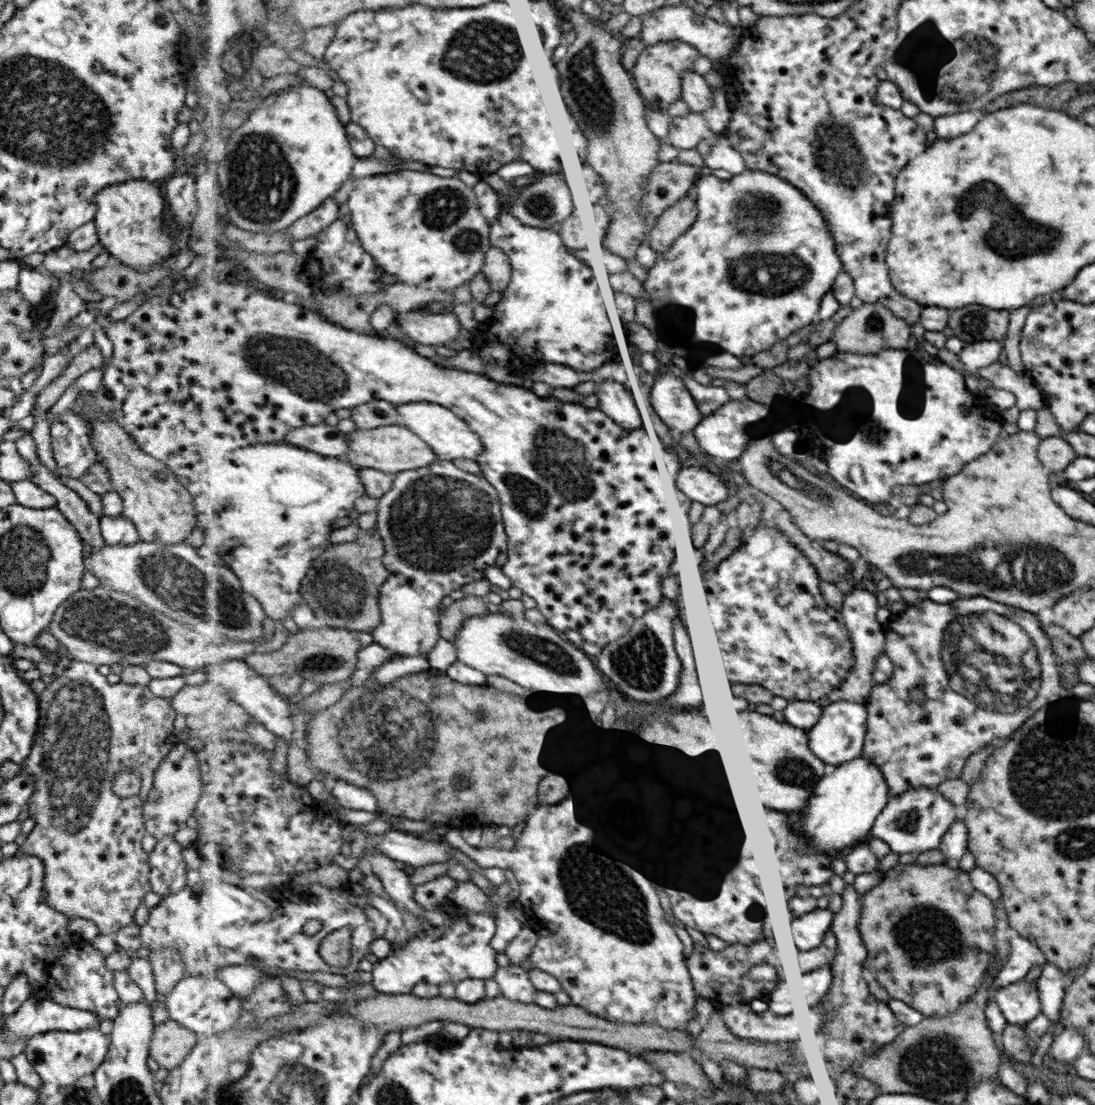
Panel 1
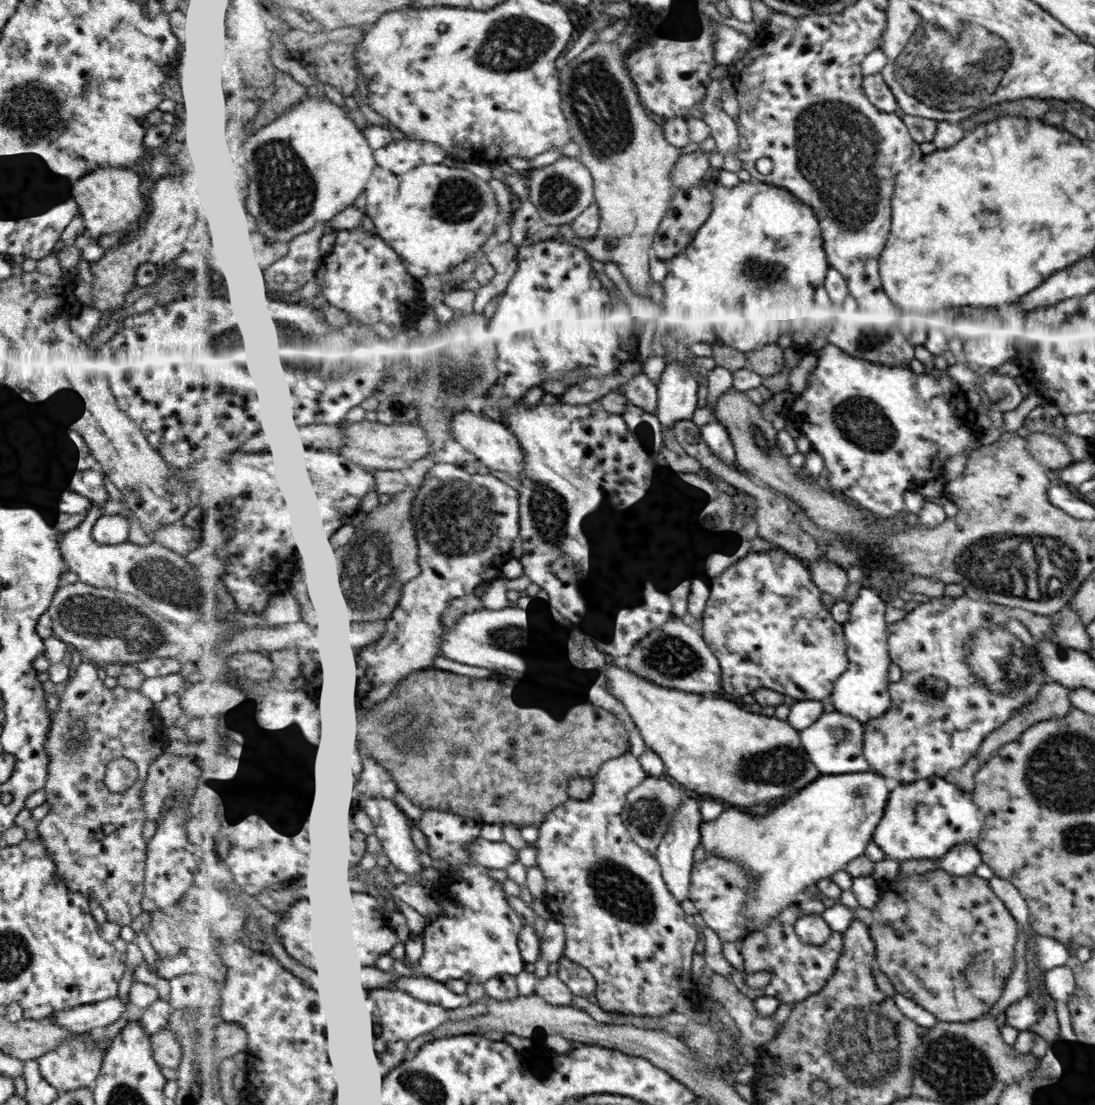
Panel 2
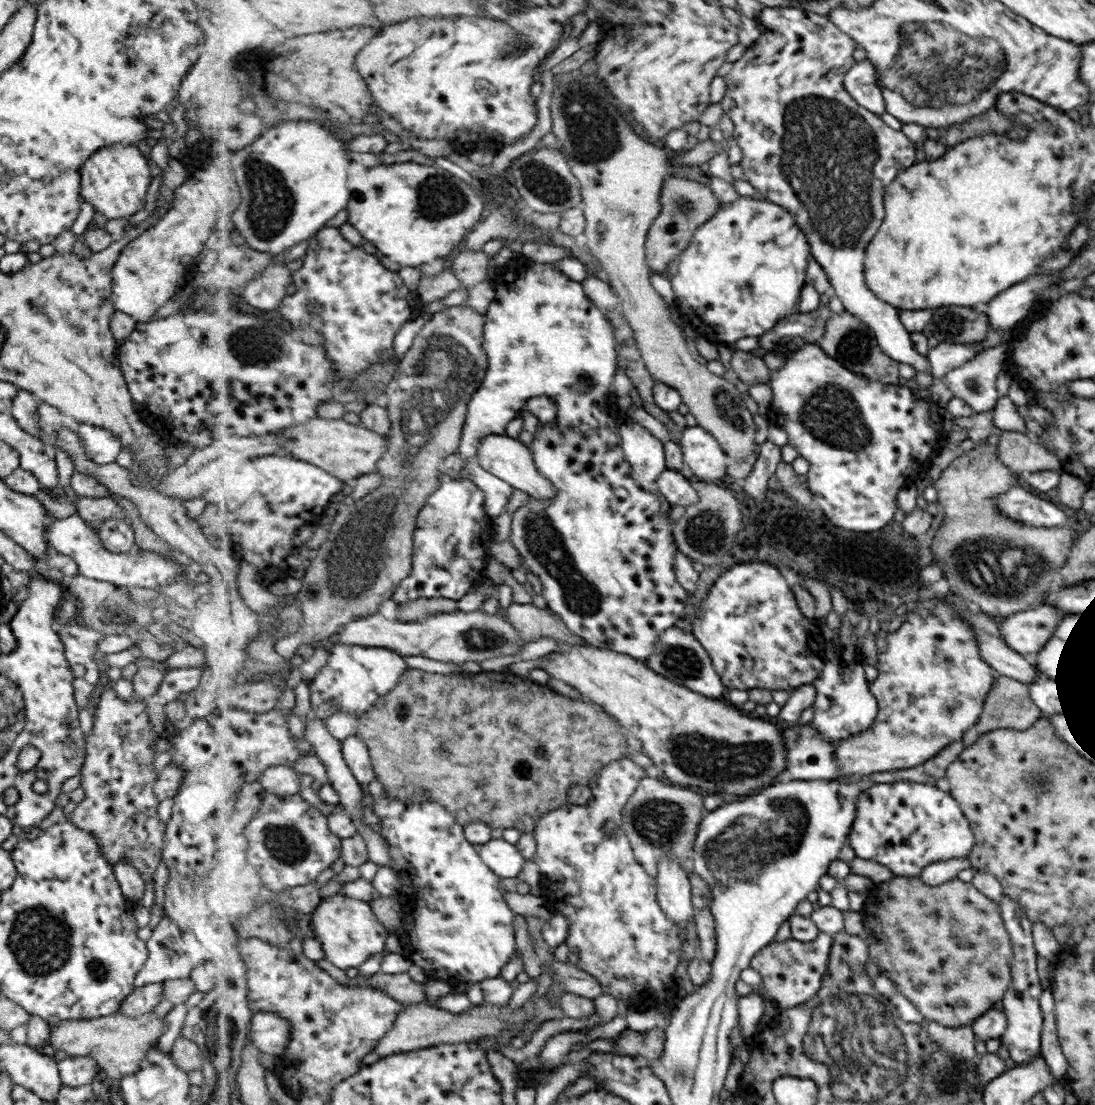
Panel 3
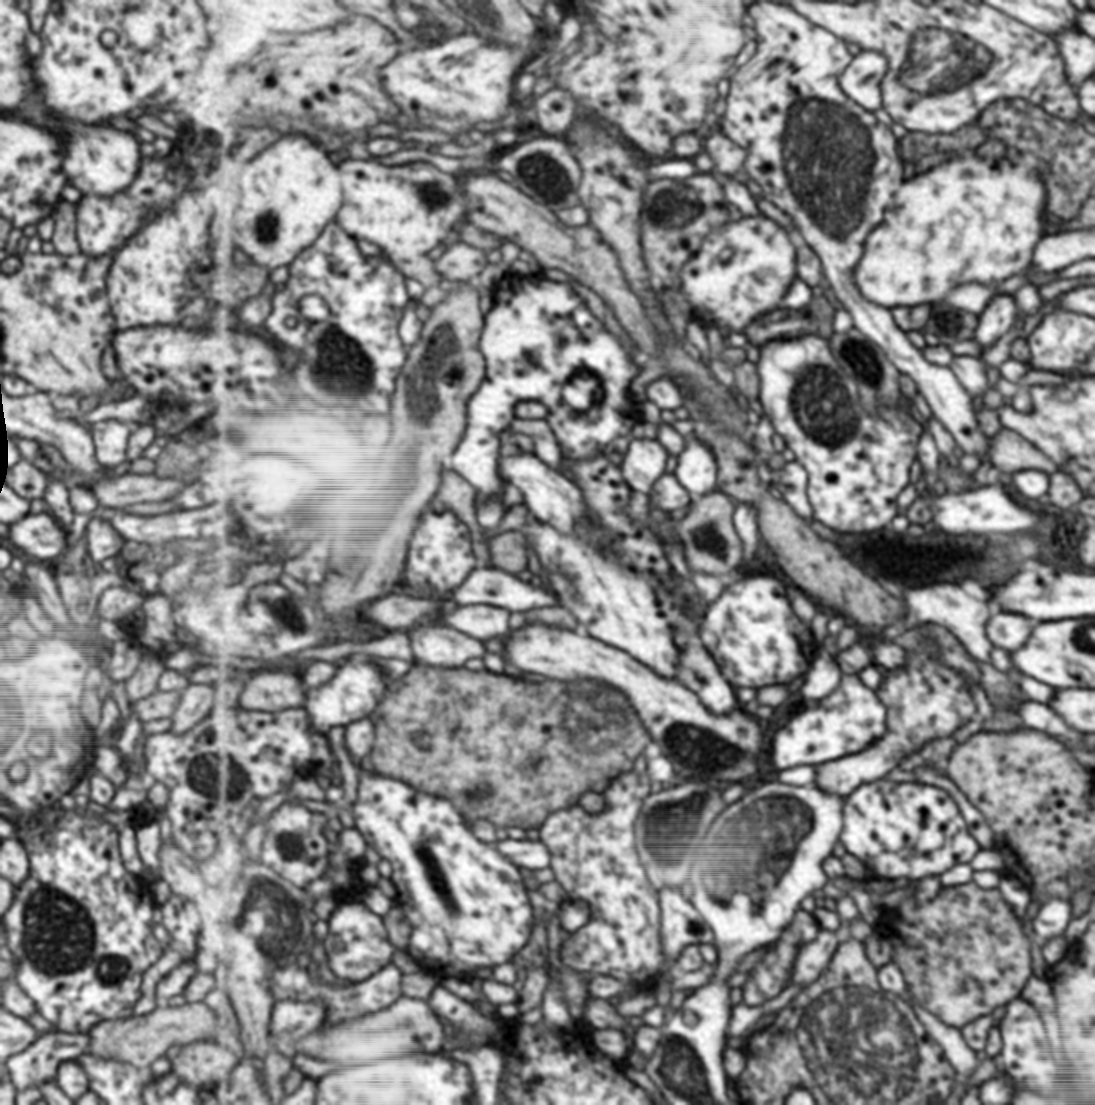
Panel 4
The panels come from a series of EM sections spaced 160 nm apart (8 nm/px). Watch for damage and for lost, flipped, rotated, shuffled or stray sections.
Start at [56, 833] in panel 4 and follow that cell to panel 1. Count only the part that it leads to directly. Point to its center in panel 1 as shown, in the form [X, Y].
[12, 931]

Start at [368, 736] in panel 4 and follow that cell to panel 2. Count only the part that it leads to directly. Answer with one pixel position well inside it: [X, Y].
[376, 781]

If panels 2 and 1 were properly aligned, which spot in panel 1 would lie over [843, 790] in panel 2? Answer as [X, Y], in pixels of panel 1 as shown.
[840, 789]

